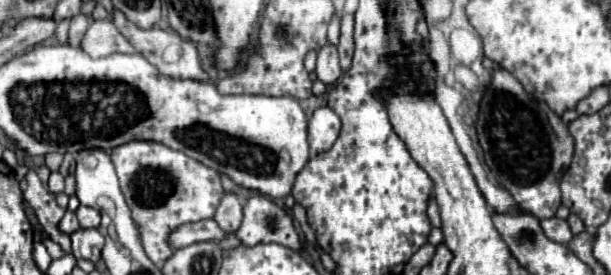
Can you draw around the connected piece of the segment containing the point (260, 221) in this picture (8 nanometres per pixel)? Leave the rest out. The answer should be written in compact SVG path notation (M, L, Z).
M254 195L246 201L244 221L236 235L246 247L258 243L280 243L300 251L300 241L292 217L266 195Z

